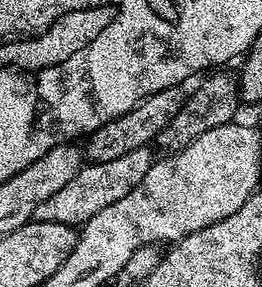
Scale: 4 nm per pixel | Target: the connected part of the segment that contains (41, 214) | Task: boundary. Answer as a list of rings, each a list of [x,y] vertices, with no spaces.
[[[143,146],[142,148],[134,148],[134,152],[126,152],[126,156],[118,156],[114,160],[88,162],[80,169],[78,176],[74,176],[74,180],[70,180],[70,184],[64,185],[60,191],[54,192],[54,196],[42,200],[42,204],[38,204],[38,208],[34,208],[35,221],[61,222],[77,228],[83,226],[90,220],[90,216],[102,212],[102,208],[110,208],[110,204],[122,200],[122,196],[126,196],[126,192],[130,192],[134,188],[138,188],[138,184],[142,184],[142,176],[146,176],[146,172],[150,172],[154,161],[154,154],[151,154],[150,151],[151,149],[148,146]]]

